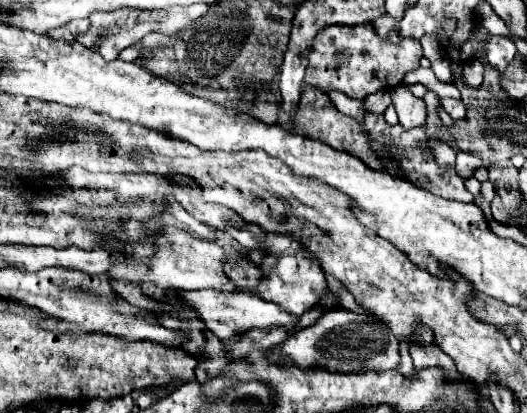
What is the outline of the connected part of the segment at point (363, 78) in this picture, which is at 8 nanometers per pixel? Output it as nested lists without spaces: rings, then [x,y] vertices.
[[[371,22],[359,26],[327,26],[327,30],[315,36],[311,46],[305,82],[321,84],[315,86],[321,90],[339,90],[349,98],[365,100],[369,94],[401,84],[403,76],[419,66],[421,56],[423,50],[417,38],[399,38],[399,34],[381,38]]]

